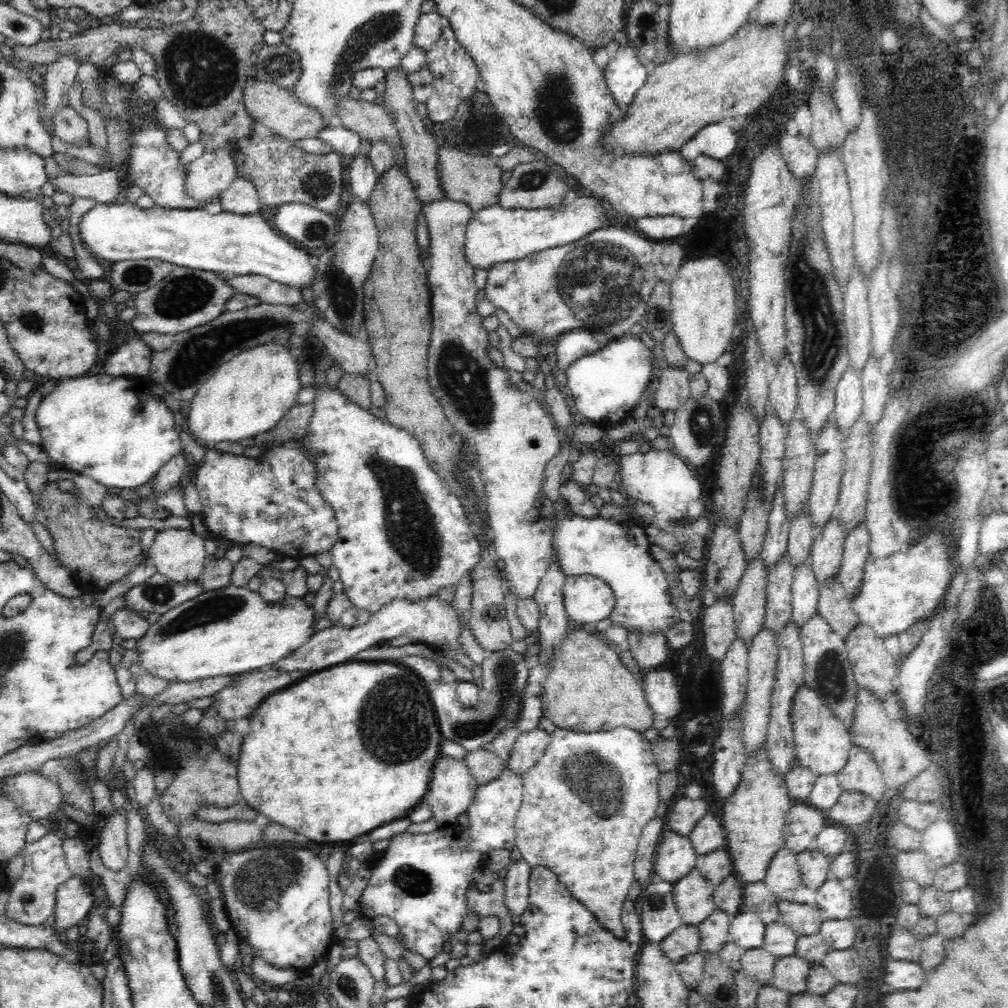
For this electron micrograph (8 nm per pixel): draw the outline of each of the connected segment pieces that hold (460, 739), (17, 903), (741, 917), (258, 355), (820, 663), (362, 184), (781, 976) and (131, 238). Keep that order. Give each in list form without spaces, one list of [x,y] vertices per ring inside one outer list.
[[[511,648],[488,653],[481,662],[479,674],[480,696],[470,707],[458,701],[454,684],[443,681],[430,681],[427,684],[443,740],[461,745],[467,753],[481,750],[484,744],[494,743],[506,729],[515,729],[521,718],[526,682],[529,680],[524,655]]]
[[[46,833],[42,838],[30,844],[24,844],[22,874],[19,879],[10,884],[8,892],[10,898],[5,906],[5,915],[12,921],[28,926],[44,924],[46,918],[50,918],[57,908],[57,891],[72,877],[72,872],[66,863],[63,839],[53,833]]]
[[[742,911],[731,919],[729,942],[745,949],[763,946],[766,925],[753,912]]]
[[[259,343],[256,346],[240,349],[228,362],[222,363],[211,377],[198,388],[196,397],[191,401],[190,413],[186,419],[188,434],[196,438],[196,442],[214,445],[216,442],[251,442],[258,433],[268,432],[278,421],[286,416],[288,410],[297,403],[300,386],[300,370],[298,362],[290,354],[290,350],[282,343]]]
[[[819,614],[810,618],[800,629],[803,644],[803,677],[805,685],[815,690],[820,698],[830,707],[832,713],[843,724],[847,732],[852,732],[854,714],[856,713],[857,694],[860,686],[853,673],[844,639],[836,634],[829,622]]]
[[[354,154],[347,159],[346,165],[349,168],[351,182],[349,186],[351,186],[352,194],[362,200],[368,200],[379,179],[368,154]]]
[[[796,955],[777,958],[773,966],[773,985],[791,995],[804,993],[812,964]]]
[[[136,203],[107,205],[97,204],[82,216],[78,224],[78,231],[82,244],[90,248],[96,260],[112,260],[122,262],[127,259],[157,259],[170,262],[176,266],[186,266],[193,270],[208,270],[218,274],[230,276],[258,275],[270,278],[279,284],[298,287],[299,289],[312,287],[317,280],[316,260],[308,250],[300,247],[278,233],[276,229],[260,216],[260,212],[252,216],[242,216],[230,211],[218,214],[208,214],[204,209],[183,209],[182,207],[163,207],[154,205],[143,209]]]

